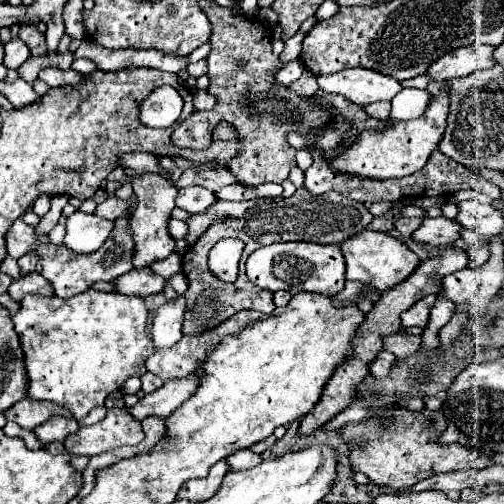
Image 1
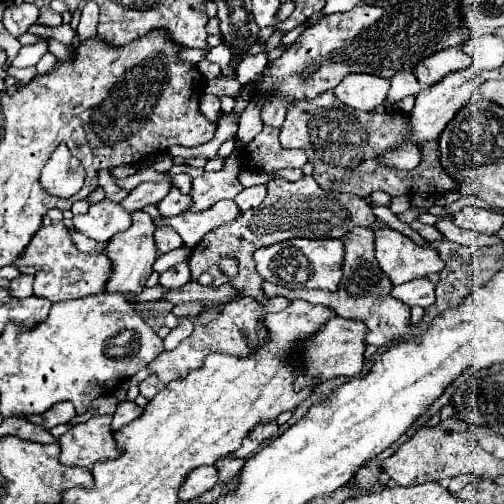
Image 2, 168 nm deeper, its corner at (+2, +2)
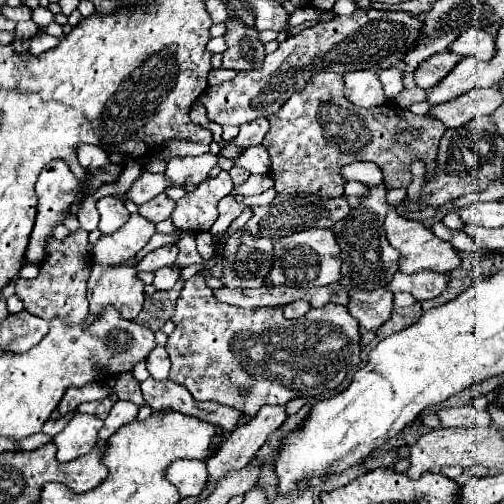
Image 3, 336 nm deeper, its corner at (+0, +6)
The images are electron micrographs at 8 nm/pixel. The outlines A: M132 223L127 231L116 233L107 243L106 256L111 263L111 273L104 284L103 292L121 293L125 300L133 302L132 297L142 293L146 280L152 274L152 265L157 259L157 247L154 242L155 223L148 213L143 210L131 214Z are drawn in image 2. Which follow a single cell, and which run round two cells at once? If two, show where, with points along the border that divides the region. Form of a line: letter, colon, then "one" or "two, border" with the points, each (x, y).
A: one

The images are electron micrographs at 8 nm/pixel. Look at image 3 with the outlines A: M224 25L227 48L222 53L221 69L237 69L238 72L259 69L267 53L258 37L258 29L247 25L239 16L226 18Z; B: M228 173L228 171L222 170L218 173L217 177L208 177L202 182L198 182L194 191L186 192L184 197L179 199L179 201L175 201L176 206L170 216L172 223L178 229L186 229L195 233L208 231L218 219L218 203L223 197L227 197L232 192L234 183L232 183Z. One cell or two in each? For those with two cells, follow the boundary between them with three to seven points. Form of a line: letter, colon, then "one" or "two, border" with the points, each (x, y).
A: one
B: one

